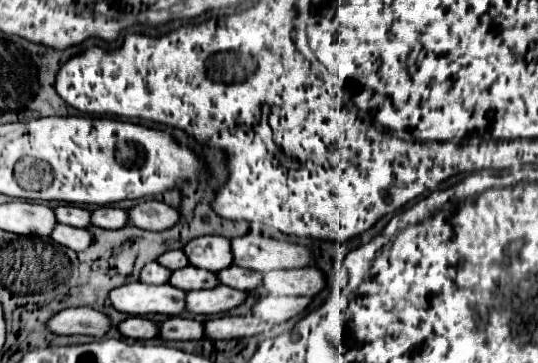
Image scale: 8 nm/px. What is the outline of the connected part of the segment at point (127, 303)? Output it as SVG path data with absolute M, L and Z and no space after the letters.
M121 285L109 293L109 299L117 311L129 315L161 313L175 317L185 311L185 291L173 285Z

